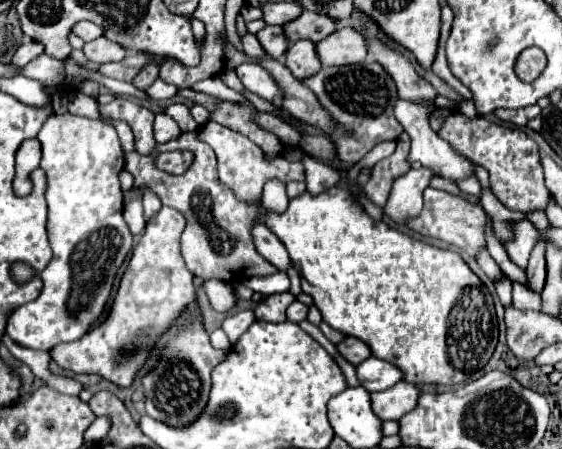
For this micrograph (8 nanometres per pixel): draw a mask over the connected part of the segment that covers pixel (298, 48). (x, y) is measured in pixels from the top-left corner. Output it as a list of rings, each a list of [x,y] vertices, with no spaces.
[[[295,41],[289,45],[285,53],[285,67],[293,73],[297,79],[311,77],[321,69],[321,63],[315,55],[315,43],[311,41]]]

